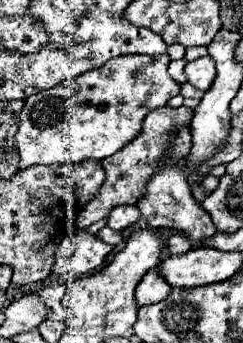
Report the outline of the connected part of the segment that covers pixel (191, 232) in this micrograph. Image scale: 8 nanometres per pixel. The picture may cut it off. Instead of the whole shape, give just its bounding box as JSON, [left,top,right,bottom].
[137,164,217,244]

